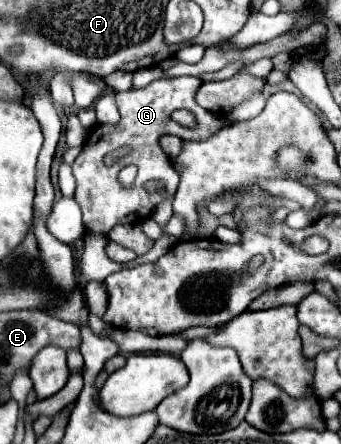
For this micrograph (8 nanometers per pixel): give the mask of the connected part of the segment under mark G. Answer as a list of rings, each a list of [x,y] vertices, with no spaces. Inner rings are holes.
[[[181,76],[181,78],[171,78],[171,80],[155,80],[141,90],[127,90],[127,92],[117,94],[121,122],[117,126],[111,126],[111,124],[95,126],[91,136],[87,138],[81,154],[73,162],[73,174],[77,180],[75,200],[79,202],[79,206],[83,210],[83,226],[85,226],[87,236],[89,234],[107,236],[113,230],[113,226],[117,226],[117,224],[141,222],[155,212],[155,206],[159,202],[175,196],[180,176],[170,159],[168,163],[168,157],[159,146],[159,138],[165,134],[173,134],[173,136],[179,136],[185,140],[199,140],[199,138],[205,140],[205,136],[209,138],[221,126],[227,124],[227,120],[223,120],[221,116],[215,116],[209,110],[203,110],[201,106],[197,106],[195,94],[197,94],[199,86],[201,86],[199,78]],[[175,110],[189,110],[195,116],[197,124],[193,128],[187,128],[187,126],[173,122],[171,112],[175,112]],[[125,146],[129,148],[129,154],[133,152],[133,156],[135,156],[133,166],[139,168],[135,184],[131,188],[121,186],[121,182],[117,180],[117,174],[121,172],[121,168],[103,168],[103,156],[107,156],[109,152],[115,152],[119,148],[125,148]],[[137,150],[141,150],[141,162],[137,158]],[[149,180],[159,180],[165,186],[163,192],[153,192],[153,194],[147,192],[145,182],[149,182]]]

